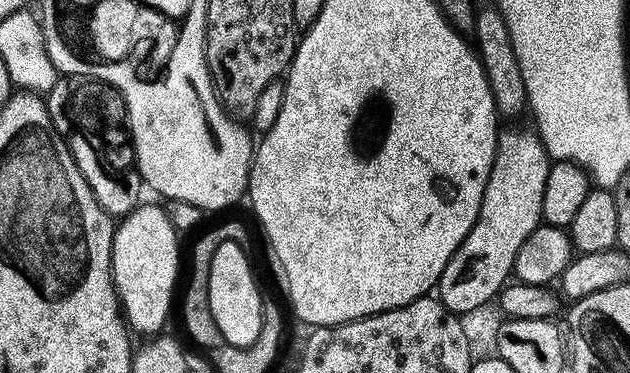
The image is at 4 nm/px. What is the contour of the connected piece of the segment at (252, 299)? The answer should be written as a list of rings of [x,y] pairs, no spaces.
[[[237,240],[221,242],[221,246],[213,250],[213,262],[209,262],[209,310],[213,310],[213,322],[217,322],[217,327],[221,329],[224,344],[242,348],[257,342],[265,311],[251,260],[243,247]]]

